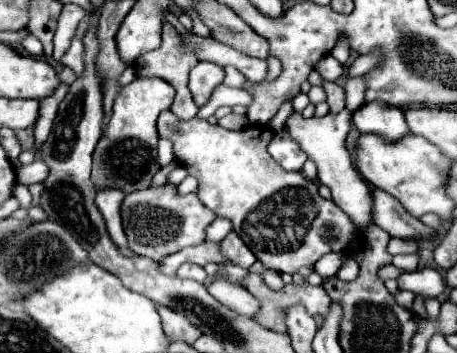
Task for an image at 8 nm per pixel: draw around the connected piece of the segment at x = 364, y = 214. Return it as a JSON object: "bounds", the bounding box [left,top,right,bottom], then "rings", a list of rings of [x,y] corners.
{"bounds":[286,109,372,231],"rings":[[[348,109],[340,111],[338,115],[326,115],[326,117],[312,117],[304,119],[298,113],[292,113],[286,121],[286,131],[290,137],[302,147],[302,151],[312,159],[318,167],[318,181],[326,185],[332,191],[332,201],[350,215],[354,225],[364,231],[366,223],[372,221],[372,197],[370,197],[370,187],[368,183],[360,177],[360,173],[354,169],[352,157],[346,149],[346,135],[350,131],[350,119],[352,113]]]}

